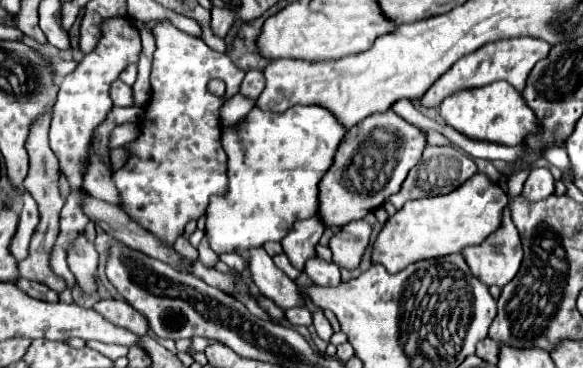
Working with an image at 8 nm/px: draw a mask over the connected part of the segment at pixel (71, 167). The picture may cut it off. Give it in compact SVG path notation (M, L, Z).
M129 17L107 19L103 23L103 37L99 45L89 55L85 55L85 59L79 63L79 67L71 75L63 77L63 83L59 89L59 97L53 109L53 119L51 119L51 129L49 129L49 145L51 145L51 151L59 159L59 169L67 177L71 193L67 195L67 201L61 211L61 235L59 235L59 241L55 243L55 253L51 255L51 267L55 269L57 275L65 277L67 287L75 285L75 277L67 269L67 261L65 261L67 247L89 223L89 217L83 213L81 205L83 205L83 197L89 195L83 187L83 173L89 165L91 137L95 129L107 119L107 113L113 107L113 101L109 97L111 83L119 79L119 73L127 65L139 61L139 53L141 53L141 37L133 29L131 19Z

